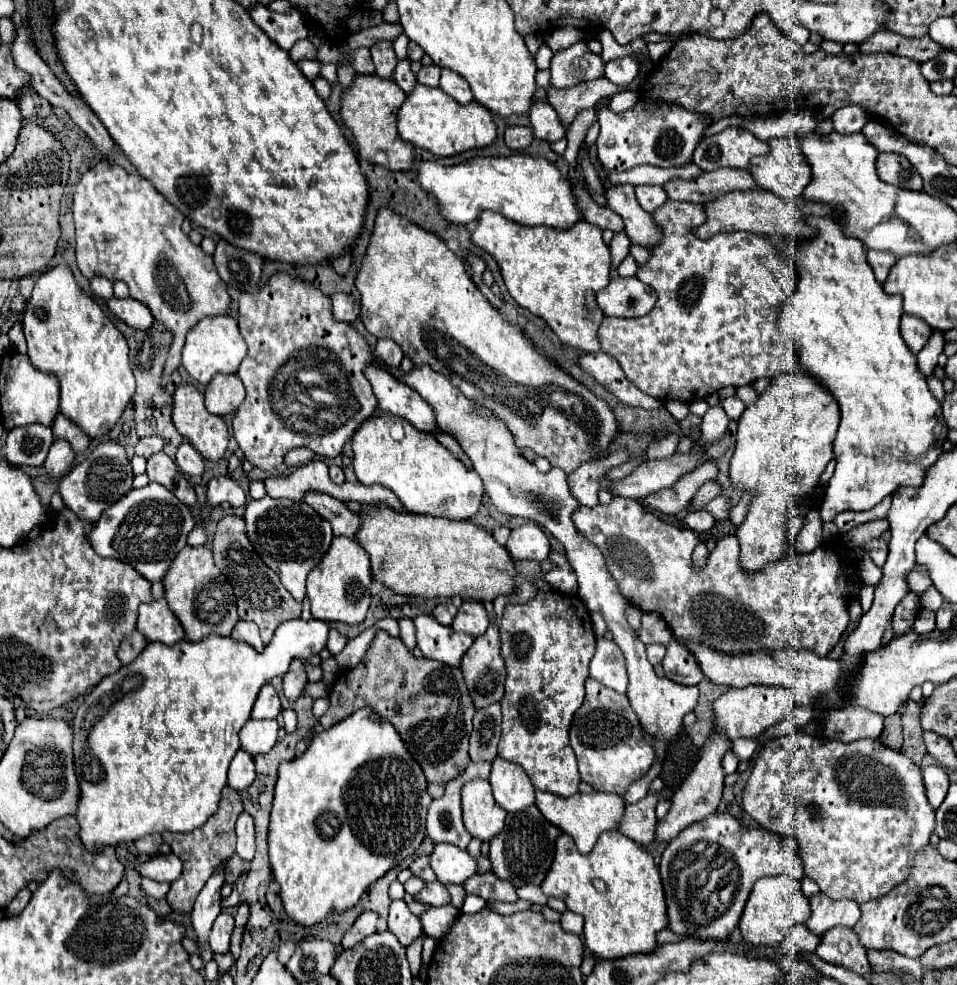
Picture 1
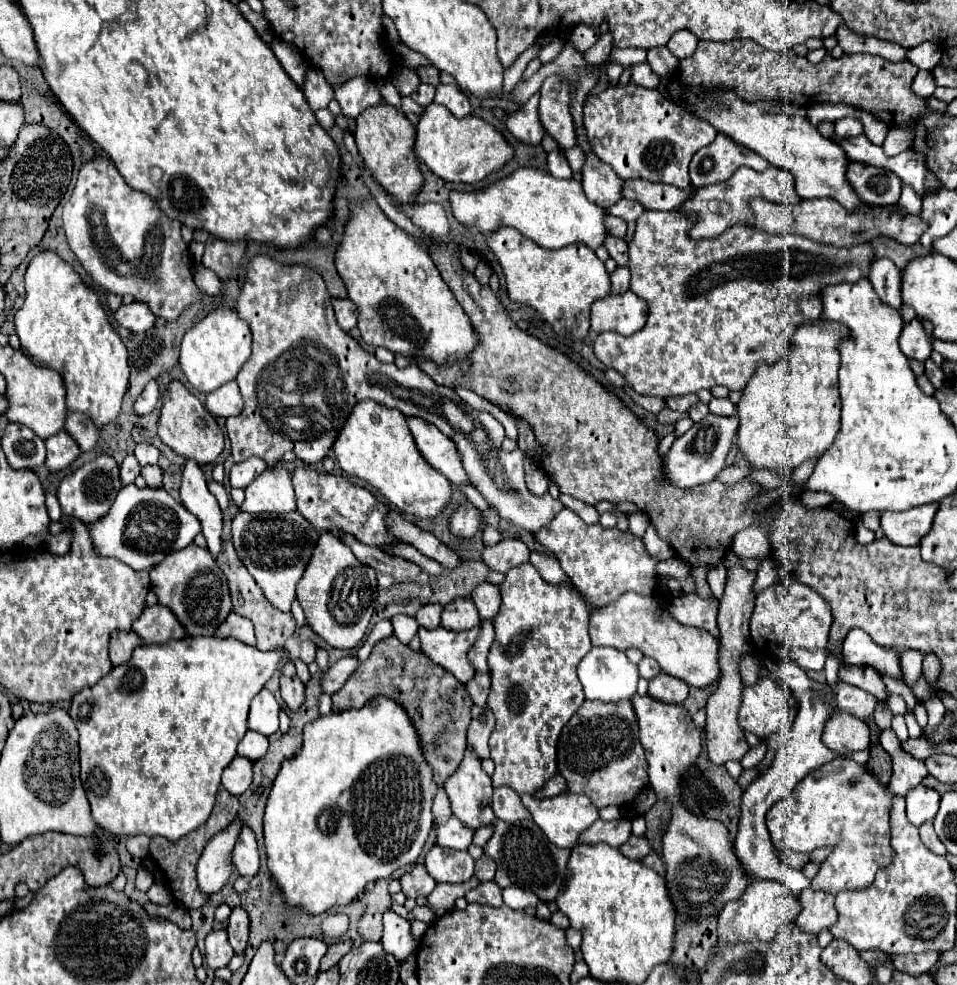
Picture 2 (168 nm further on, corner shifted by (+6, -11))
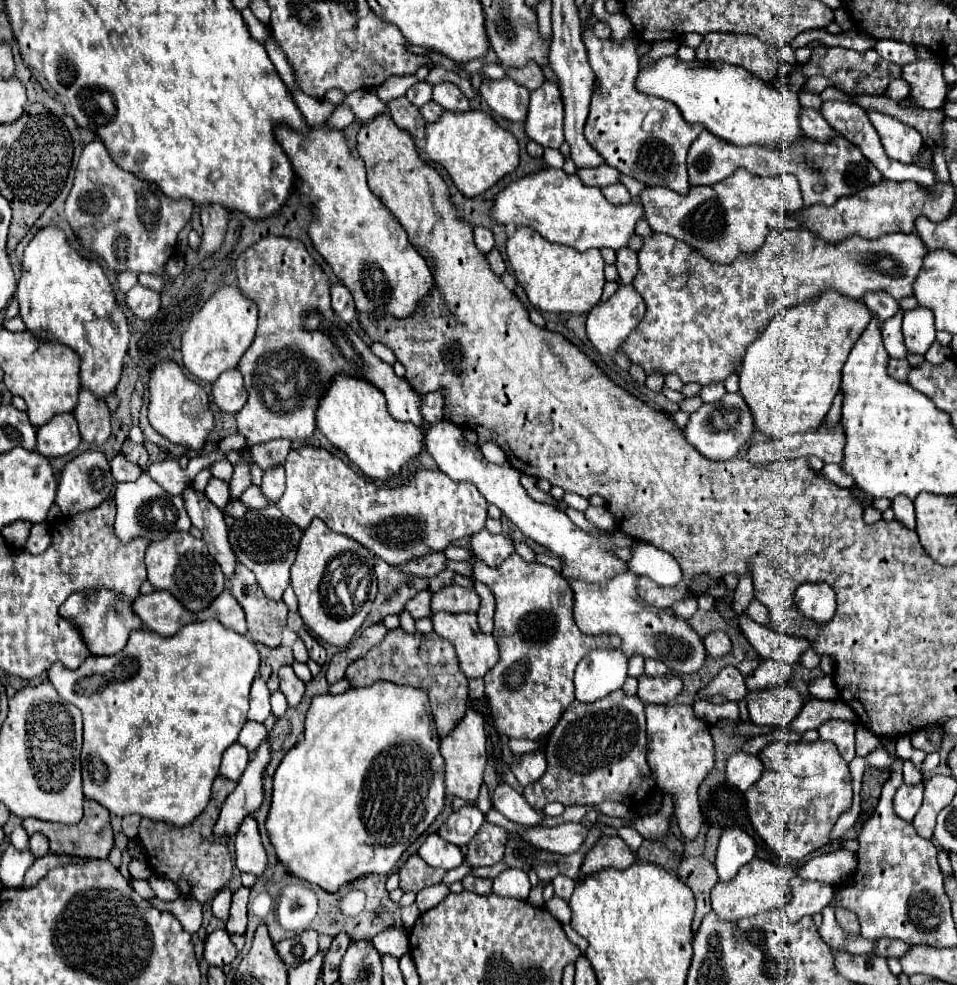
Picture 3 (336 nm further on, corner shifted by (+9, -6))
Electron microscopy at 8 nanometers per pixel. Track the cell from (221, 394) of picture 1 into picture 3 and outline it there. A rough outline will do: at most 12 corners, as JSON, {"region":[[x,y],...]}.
{"region":[[238,369],[214,381],[212,397],[222,411],[238,413],[248,393]]}

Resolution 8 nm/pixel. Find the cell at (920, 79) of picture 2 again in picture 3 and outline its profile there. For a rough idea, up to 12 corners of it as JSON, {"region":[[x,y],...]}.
{"region":[[902,79],[890,81],[884,95],[902,101],[910,89]]}

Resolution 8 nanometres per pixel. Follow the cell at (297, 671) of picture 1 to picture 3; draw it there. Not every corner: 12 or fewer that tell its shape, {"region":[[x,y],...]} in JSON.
{"region":[[290,665],[280,669],[280,691],[290,707],[304,695],[304,683]]}

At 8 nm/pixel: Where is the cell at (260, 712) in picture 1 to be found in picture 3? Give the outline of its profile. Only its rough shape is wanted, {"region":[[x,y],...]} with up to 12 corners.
{"region":[[262,677],[250,689],[248,719],[270,717],[270,691]]}

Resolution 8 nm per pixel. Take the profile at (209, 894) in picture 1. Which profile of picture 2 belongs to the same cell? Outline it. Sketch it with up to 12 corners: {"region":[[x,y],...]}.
{"region":[[239,824],[209,840],[197,862],[205,896],[221,892],[231,876]]}

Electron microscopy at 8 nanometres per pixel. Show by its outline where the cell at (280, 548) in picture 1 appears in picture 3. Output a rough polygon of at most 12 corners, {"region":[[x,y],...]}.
{"region":[[276,505],[230,529],[236,559],[278,601],[302,531]]}

